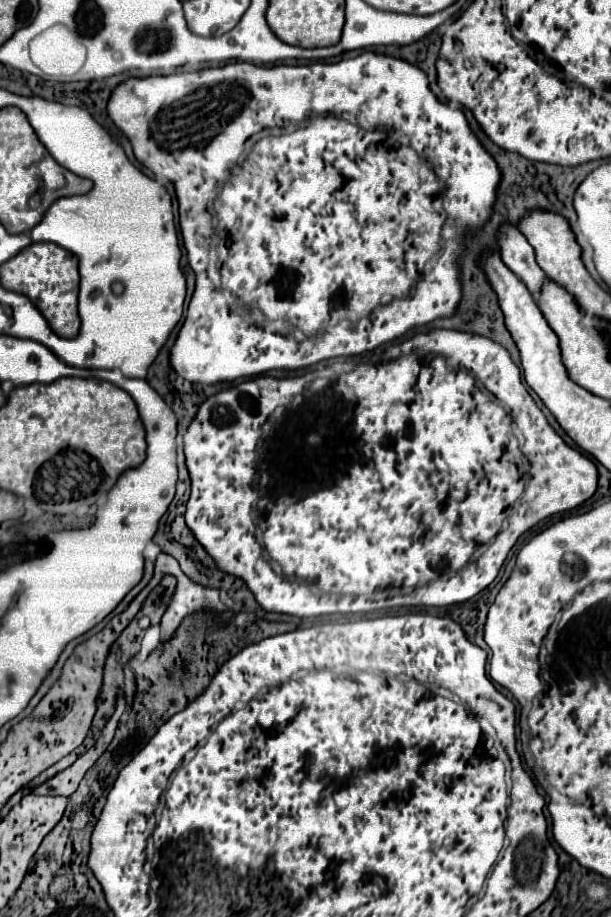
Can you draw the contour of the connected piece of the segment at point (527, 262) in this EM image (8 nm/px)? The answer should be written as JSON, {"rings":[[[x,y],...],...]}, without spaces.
{"rings":[[[501,224],[497,230],[497,238],[499,238],[501,260],[529,288],[533,296],[539,294],[539,288],[543,286],[547,276],[539,268],[539,264],[535,264],[535,250],[525,240],[525,236],[515,226]]]}

